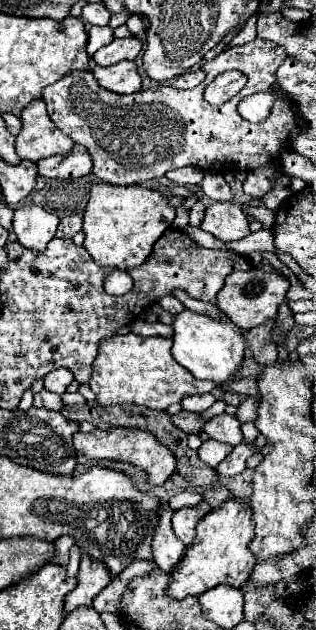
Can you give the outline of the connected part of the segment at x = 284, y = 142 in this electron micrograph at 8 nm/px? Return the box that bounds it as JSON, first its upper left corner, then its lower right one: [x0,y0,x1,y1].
[43,40,297,186]

